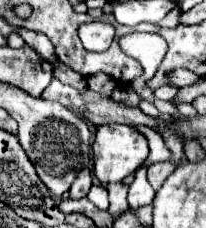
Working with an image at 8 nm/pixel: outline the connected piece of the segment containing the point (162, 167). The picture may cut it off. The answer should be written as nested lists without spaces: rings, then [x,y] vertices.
[[[172,161],[150,165],[150,167],[148,167],[148,181],[150,181],[150,185],[156,187],[156,191],[158,191],[158,187],[166,181],[166,177],[168,177],[174,169],[176,169],[176,165],[174,165]]]

